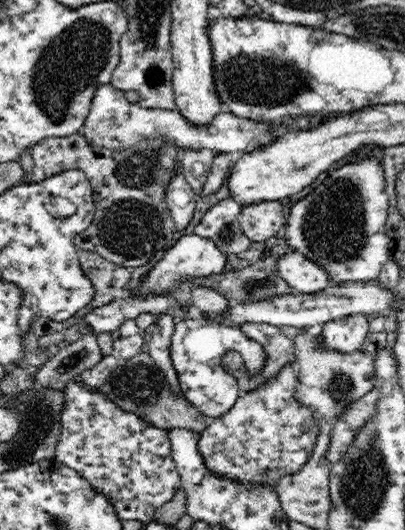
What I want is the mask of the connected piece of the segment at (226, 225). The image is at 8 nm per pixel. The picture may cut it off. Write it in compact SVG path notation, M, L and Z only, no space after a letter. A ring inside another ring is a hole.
M226 198L213 205L203 215L199 224L193 229L195 235L207 236L217 247L227 256L229 254L243 255L252 245L253 242L243 233L240 228L239 216L242 206L235 200Z

